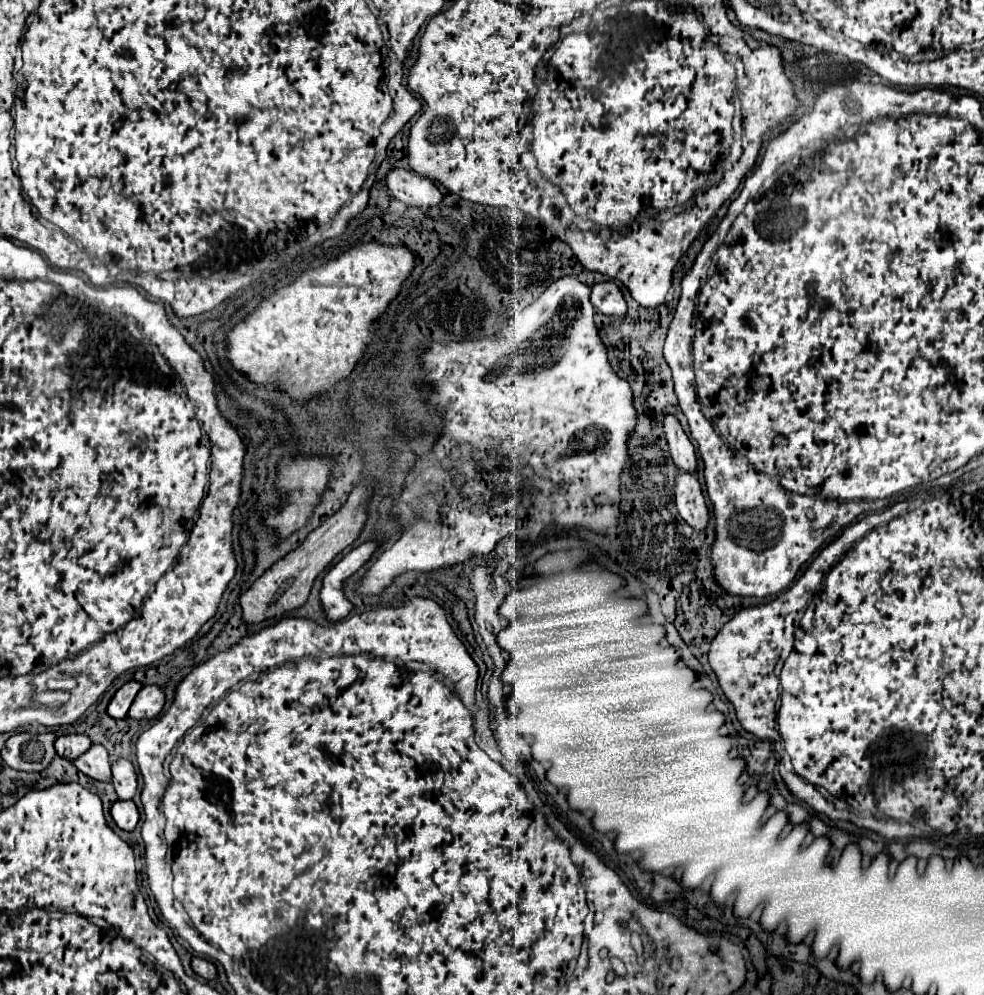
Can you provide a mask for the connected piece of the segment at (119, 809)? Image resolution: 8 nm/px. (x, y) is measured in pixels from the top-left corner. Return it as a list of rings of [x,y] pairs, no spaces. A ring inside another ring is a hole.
[[[116,801],[110,809],[110,815],[116,821],[116,825],[124,831],[132,831],[140,819],[134,801]]]

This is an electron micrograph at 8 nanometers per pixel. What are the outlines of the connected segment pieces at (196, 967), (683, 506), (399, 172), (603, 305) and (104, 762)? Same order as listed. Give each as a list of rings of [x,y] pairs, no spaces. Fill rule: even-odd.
[[[192,957],[192,971],[204,979],[216,979],[216,967],[214,963],[210,963],[208,959],[200,959],[200,957]]]
[[[682,469],[676,473],[674,499],[678,513],[686,523],[690,523],[694,529],[704,529],[708,525],[708,507],[696,473]]]
[[[392,169],[386,175],[386,185],[398,201],[422,211],[442,201],[442,193],[438,191],[438,187],[428,177],[420,177],[412,169]]]
[[[614,281],[598,283],[592,287],[592,305],[604,315],[626,315],[626,301]]]
[[[92,743],[92,747],[82,753],[80,757],[76,757],[72,761],[84,775],[96,779],[96,781],[110,781],[110,761],[108,761],[108,753],[102,745]]]

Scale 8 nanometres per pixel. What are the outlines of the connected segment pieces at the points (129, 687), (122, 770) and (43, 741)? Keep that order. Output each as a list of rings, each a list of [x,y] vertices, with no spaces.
[[[128,681],[128,683],[124,683],[116,693],[114,693],[114,697],[110,699],[110,703],[108,703],[108,715],[110,717],[114,717],[114,719],[126,719],[126,713],[128,713],[128,709],[130,709],[130,705],[132,705],[132,701],[134,701],[134,697],[136,697],[136,693],[140,691],[140,683],[138,681]]]
[[[118,759],[112,763],[112,785],[118,799],[132,799],[138,787],[138,777],[134,765],[128,759]]]
[[[14,733],[2,749],[2,761],[18,771],[42,771],[56,755],[54,739],[54,733]]]

